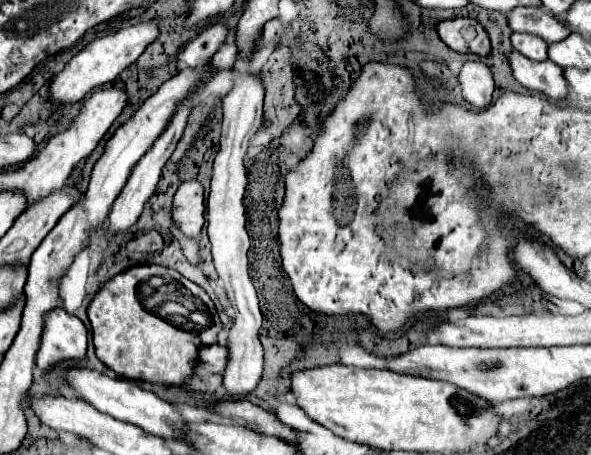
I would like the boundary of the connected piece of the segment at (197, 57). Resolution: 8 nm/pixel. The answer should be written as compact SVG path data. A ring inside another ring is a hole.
M210 25L202 33L198 33L196 39L192 39L178 55L178 61L186 67L208 67L210 57L216 53L216 49L226 41L228 29L226 25Z

